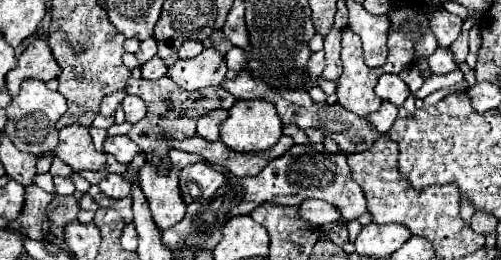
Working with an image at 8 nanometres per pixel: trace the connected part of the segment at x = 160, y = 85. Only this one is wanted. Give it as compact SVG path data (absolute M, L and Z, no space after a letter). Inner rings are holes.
M163 76L159 80L143 80L143 78L135 80L135 78L131 78L127 82L125 90L129 94L139 96L147 106L147 114L139 122L135 122L127 134L137 146L141 146L141 150L145 154L167 154L169 146L161 138L163 134L169 134L173 138L189 138L195 134L195 124L203 114L207 114L215 108L231 108L235 102L235 98L221 86L209 86L205 90L197 90L197 92L189 94L189 92L181 90L177 84L173 84L173 80L167 76Z

